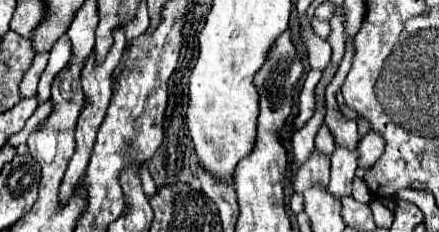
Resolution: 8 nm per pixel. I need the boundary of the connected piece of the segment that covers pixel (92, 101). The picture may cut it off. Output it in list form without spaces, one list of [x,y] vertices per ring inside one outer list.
[[[118,27],[114,29],[114,45],[110,47],[104,63],[96,65],[94,61],[94,55],[88,57],[86,65],[84,65],[84,71],[82,71],[82,89],[84,89],[84,95],[86,95],[86,103],[84,103],[84,109],[78,117],[78,123],[76,123],[76,151],[70,159],[70,165],[66,169],[66,175],[64,175],[64,181],[60,185],[60,197],[62,201],[68,199],[68,195],[72,195],[74,187],[80,183],[80,177],[86,173],[86,167],[88,167],[88,161],[90,161],[90,153],[92,153],[92,147],[94,147],[94,141],[96,141],[96,133],[100,129],[100,123],[106,115],[106,107],[110,103],[110,95],[112,95],[112,73],[114,69],[118,67],[120,63],[120,57],[124,53],[124,47],[126,47],[126,37],[124,37],[124,29]]]

